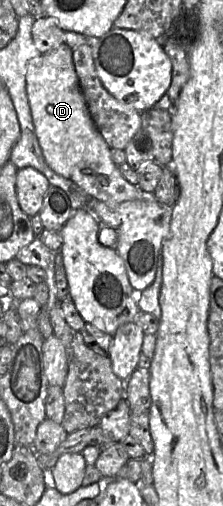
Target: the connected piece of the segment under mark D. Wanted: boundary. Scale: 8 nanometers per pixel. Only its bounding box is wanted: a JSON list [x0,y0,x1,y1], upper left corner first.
[26,43,153,204]

